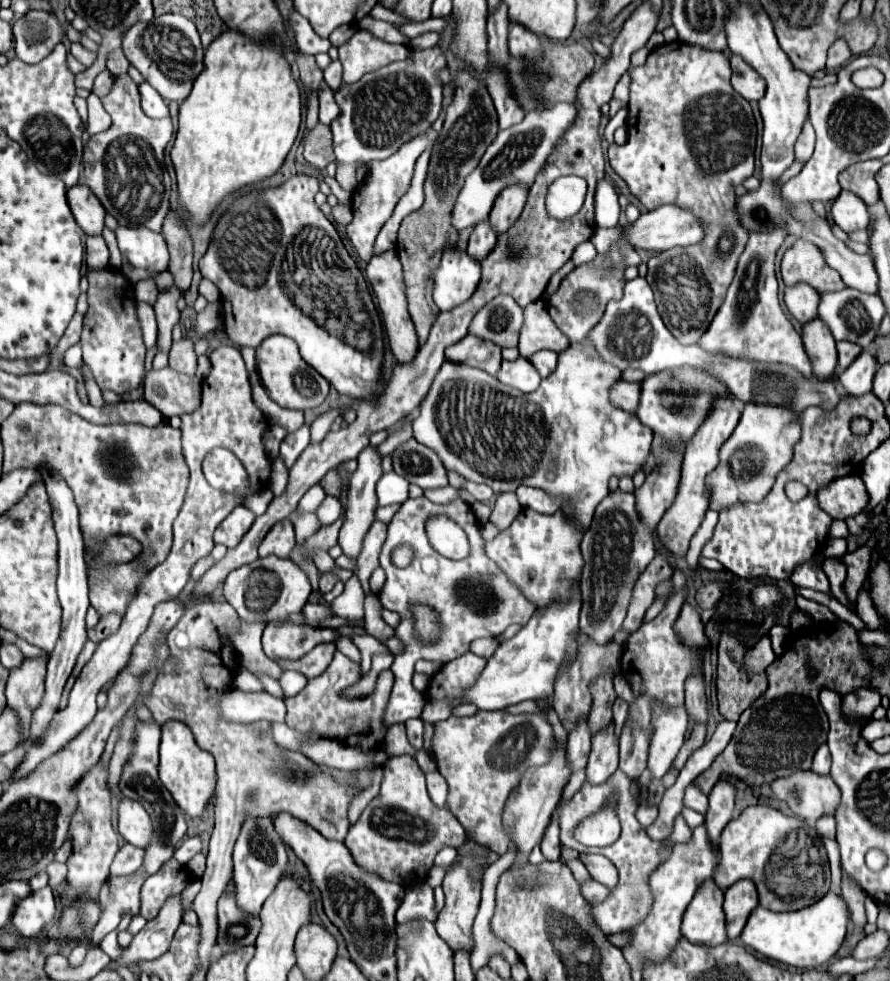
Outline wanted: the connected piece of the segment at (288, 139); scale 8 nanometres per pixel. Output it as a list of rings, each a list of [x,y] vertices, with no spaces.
[[[223,33],[205,51],[205,71],[195,79],[191,95],[179,109],[179,127],[171,161],[177,175],[179,201],[193,225],[205,225],[219,203],[247,185],[275,175],[291,151],[301,123],[301,93],[291,77],[289,61],[277,49],[261,49],[237,33]]]

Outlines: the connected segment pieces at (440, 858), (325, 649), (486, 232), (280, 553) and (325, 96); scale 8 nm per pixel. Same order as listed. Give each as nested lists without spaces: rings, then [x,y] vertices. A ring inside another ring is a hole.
[[[443,847],[443,849],[437,853],[437,857],[435,857],[435,865],[449,865],[457,855],[459,855],[459,853],[457,853],[455,847]]]
[[[321,643],[321,645],[317,645],[315,649],[311,649],[311,651],[309,651],[305,657],[301,657],[301,659],[295,659],[295,661],[283,659],[283,663],[285,663],[283,669],[299,671],[299,673],[303,673],[307,679],[313,679],[313,677],[321,675],[321,673],[327,669],[333,653],[335,653],[335,645],[333,645],[333,643]]]
[[[483,219],[475,225],[471,237],[469,237],[469,255],[477,257],[477,261],[481,261],[481,257],[485,257],[485,253],[489,253],[489,249],[493,249],[493,241],[497,241],[497,233],[491,227],[489,219]]]
[[[283,519],[271,527],[271,531],[265,535],[265,539],[259,545],[259,557],[277,555],[277,557],[289,557],[289,553],[295,547],[295,531],[293,523],[289,519]]]
[[[321,83],[321,95],[319,95],[319,121],[323,125],[329,125],[339,113],[339,107],[333,99],[333,91],[327,87],[327,83]]]

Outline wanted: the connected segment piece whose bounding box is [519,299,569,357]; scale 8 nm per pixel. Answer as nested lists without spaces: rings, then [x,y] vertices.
[[[537,299],[533,305],[525,307],[525,325],[519,337],[519,353],[523,357],[529,357],[541,349],[561,353],[567,345],[567,337],[557,329],[553,319],[549,317],[543,299]]]

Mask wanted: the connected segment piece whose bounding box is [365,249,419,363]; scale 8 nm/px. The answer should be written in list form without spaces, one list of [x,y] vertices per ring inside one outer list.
[[[391,249],[379,257],[373,257],[367,265],[367,281],[371,287],[372,294],[380,311],[385,329],[387,329],[387,337],[389,337],[389,347],[395,355],[395,359],[399,363],[411,363],[417,353],[419,353],[419,343],[417,343],[417,333],[415,333],[415,325],[407,313],[407,301],[405,301],[405,287],[403,287],[403,273],[401,273],[401,263],[397,253]]]

